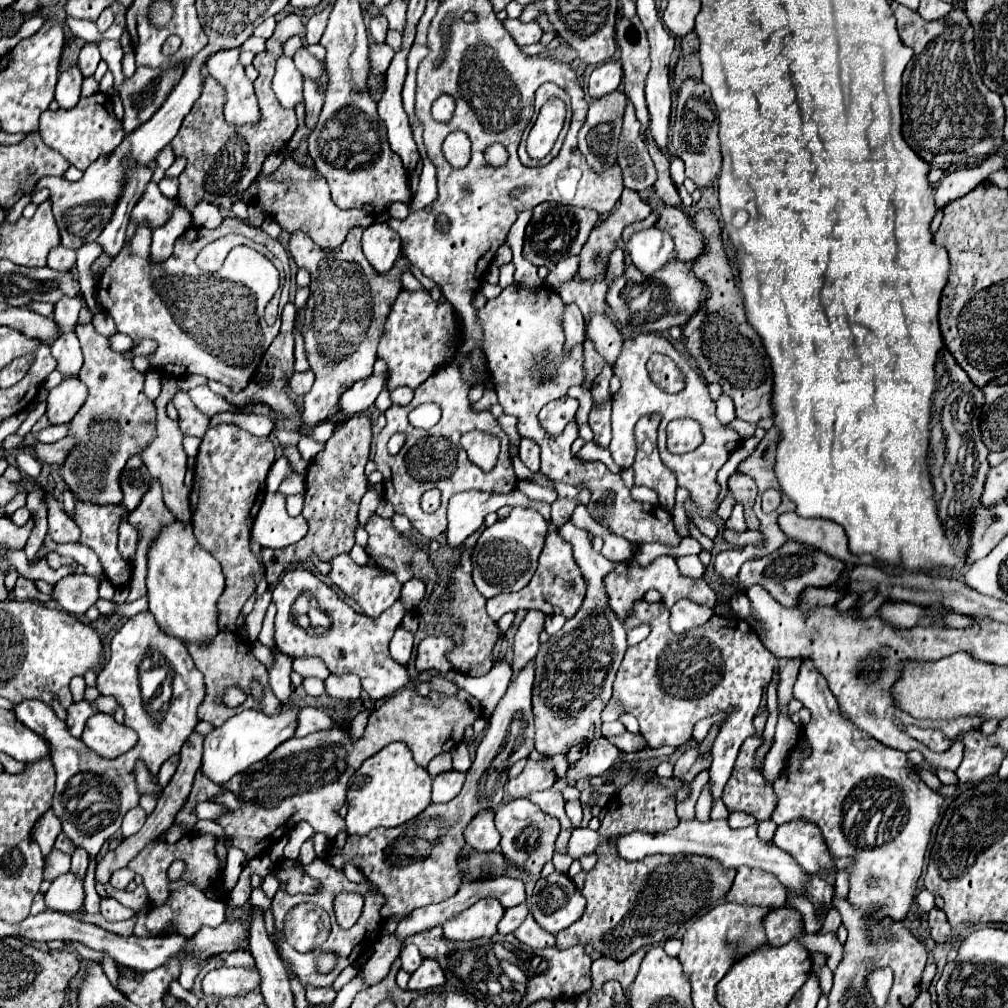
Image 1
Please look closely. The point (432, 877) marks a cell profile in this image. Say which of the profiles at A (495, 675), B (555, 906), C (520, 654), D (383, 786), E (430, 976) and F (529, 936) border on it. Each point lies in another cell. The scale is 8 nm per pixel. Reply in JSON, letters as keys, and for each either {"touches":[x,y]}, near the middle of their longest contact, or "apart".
{"A":{"touches":[500,696]},"B":"apart","C":{"touches":[526,662]},"D":{"touches":[390,827]},"E":"apart","F":"apart"}

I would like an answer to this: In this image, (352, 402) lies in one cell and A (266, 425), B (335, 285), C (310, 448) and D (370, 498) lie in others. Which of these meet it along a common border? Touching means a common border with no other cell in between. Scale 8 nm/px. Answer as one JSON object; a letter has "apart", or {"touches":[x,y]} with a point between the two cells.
{"A":"apart","B":{"touches":[350,388]},"C":"apart","D":"apart"}

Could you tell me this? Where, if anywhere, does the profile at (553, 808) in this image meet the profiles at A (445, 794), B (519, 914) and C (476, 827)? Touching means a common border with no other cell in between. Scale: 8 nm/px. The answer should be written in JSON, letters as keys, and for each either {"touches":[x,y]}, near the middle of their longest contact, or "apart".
{"A":"apart","B":"apart","C":"apart"}

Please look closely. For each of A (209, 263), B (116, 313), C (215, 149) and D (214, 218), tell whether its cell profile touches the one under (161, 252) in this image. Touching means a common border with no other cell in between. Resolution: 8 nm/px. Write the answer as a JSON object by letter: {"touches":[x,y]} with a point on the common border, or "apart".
{"A":"apart","B":{"touches":[172,248]},"C":{"touches":[184,206]},"D":{"touches":[192,218]}}

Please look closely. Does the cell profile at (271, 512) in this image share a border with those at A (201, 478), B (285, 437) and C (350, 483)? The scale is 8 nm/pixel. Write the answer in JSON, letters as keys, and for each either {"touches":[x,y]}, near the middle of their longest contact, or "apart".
{"A":{"touches":[255,515]},"B":"apart","C":{"touches":[294,542]}}

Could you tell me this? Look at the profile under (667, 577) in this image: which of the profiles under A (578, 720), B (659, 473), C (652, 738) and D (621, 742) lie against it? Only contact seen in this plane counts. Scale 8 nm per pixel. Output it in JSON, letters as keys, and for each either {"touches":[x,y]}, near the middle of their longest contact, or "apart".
{"A":{"touches":[607,595]},"B":"apart","C":{"touches":[631,608]},"D":"apart"}

